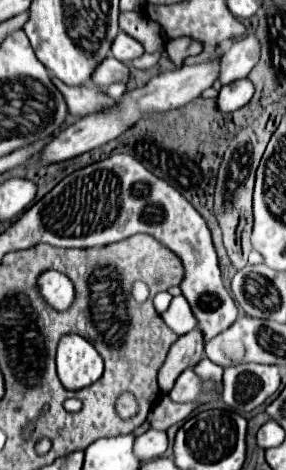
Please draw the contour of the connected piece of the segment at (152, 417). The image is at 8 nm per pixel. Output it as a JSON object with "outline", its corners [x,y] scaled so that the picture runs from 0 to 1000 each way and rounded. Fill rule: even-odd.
{"outline":[[[580,838],[538,862],[538,870],[524,874],[510,900],[497,909],[476,909],[476,921],[462,926],[497,926],[517,913],[559,913],[580,917],[587,909],[601,909],[608,900],[650,891],[678,870],[692,866],[692,857],[608,857]]]}

